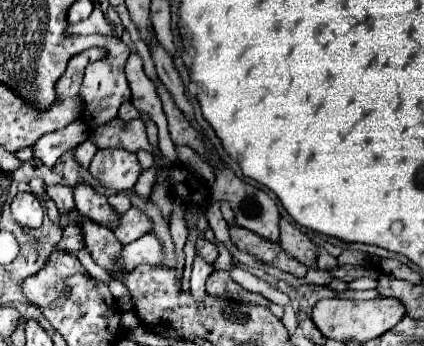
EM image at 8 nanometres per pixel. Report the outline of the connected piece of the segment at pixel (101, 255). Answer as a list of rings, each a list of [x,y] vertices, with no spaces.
[[[78,210],[70,212],[70,214],[60,214],[60,220],[62,220],[62,226],[66,226],[70,220],[80,220],[82,222],[82,230],[84,230],[84,240],[86,240],[86,248],[90,250],[92,258],[96,264],[104,266],[104,268],[112,268],[112,260],[120,254],[122,246],[120,242],[116,240],[114,232],[104,228],[104,226],[98,226],[90,220],[86,220],[82,214],[78,214]]]

